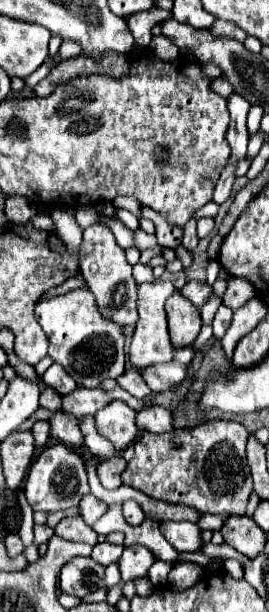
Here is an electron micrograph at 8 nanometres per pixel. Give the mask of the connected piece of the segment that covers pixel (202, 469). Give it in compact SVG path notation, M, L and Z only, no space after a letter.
M215 419L191 429L181 429L181 443L177 447L171 447L171 439L173 433L143 433L135 441L135 457L121 475L123 485L141 489L159 501L189 505L201 515L245 515L247 499L253 491L245 451L249 431L241 423Z

